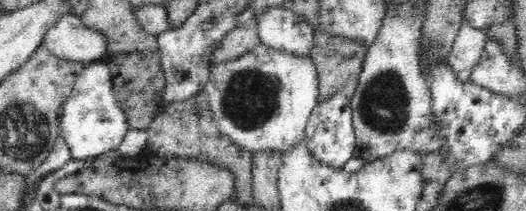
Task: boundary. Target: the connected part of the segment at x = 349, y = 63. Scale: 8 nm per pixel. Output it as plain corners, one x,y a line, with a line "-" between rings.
321,30
314,31
313,49
310,51
310,56
318,73
319,102
334,97
337,93
342,93
347,98
353,96
367,50
368,47
364,43
333,37
330,33

